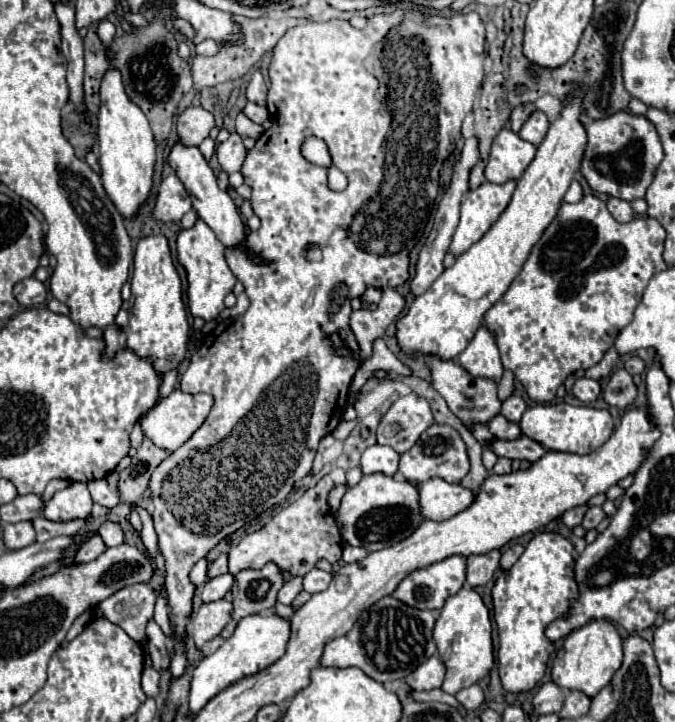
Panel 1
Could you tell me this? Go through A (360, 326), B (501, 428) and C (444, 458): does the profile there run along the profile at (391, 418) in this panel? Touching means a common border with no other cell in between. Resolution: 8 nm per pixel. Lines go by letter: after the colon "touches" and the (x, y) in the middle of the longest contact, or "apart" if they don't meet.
A: apart
B: apart
C: touches (417, 439)

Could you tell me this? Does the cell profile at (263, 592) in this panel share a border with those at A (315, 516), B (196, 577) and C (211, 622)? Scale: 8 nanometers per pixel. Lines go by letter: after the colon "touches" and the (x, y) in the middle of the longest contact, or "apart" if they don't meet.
A: touches (261, 567)
B: apart
C: touches (230, 618)

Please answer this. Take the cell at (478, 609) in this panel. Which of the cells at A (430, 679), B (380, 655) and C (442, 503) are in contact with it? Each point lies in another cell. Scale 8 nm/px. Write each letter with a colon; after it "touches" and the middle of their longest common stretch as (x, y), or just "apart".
A: touches (445, 669)
B: touches (433, 636)
C: apart

